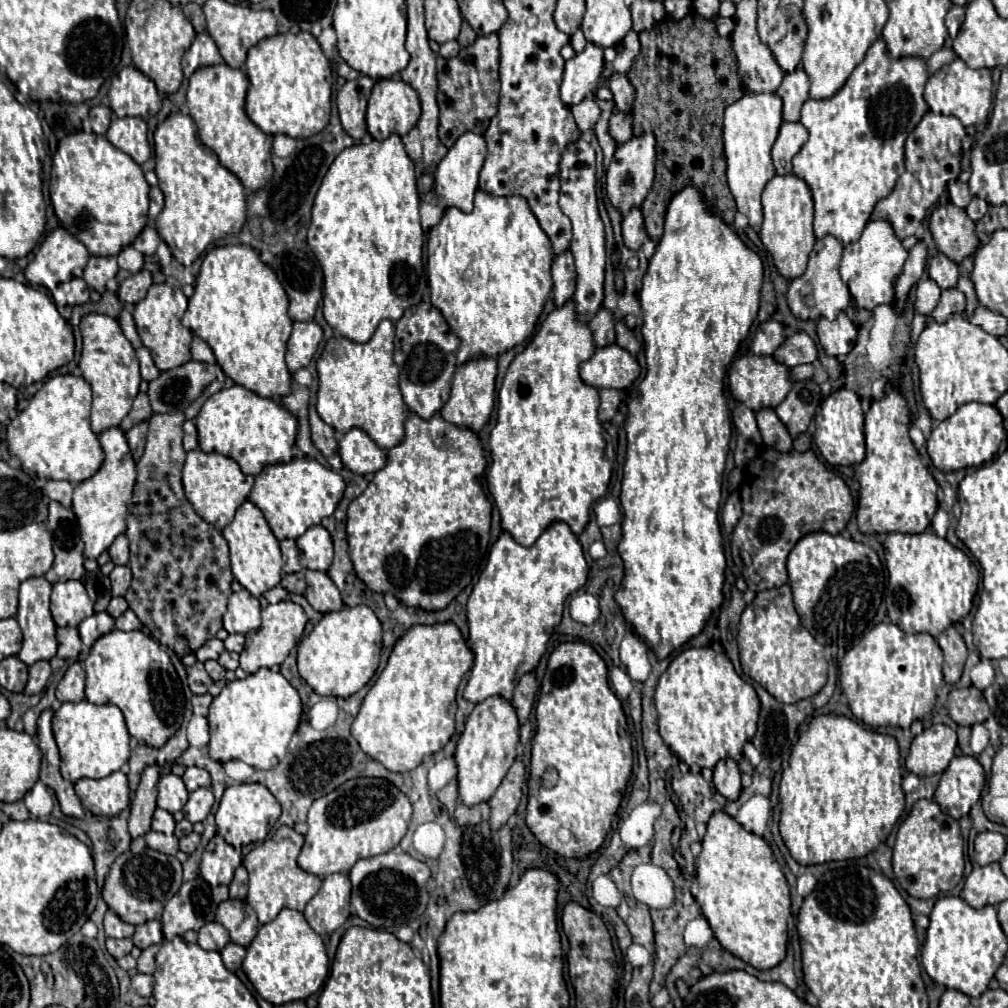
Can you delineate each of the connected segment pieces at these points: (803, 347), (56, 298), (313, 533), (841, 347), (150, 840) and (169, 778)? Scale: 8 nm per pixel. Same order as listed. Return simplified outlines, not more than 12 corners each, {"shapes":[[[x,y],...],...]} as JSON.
{"shapes":[[[796,332],[774,352],[788,368],[818,358],[814,340]],[[72,278],[52,292],[58,305],[76,306],[90,300],[82,278]],[[324,526],[308,528],[296,542],[304,568],[330,568],[334,548]],[[838,312],[818,322],[818,340],[844,358],[856,344],[856,326]],[[144,834],[146,846],[164,854],[178,852],[178,838]],[[166,774],[158,782],[158,806],[178,812],[188,800],[180,776]]]}

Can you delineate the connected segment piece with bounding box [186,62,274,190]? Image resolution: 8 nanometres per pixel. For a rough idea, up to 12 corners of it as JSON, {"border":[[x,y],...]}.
{"border":[[190,76],[200,140],[248,190],[274,174],[272,142],[246,116],[248,76]]}

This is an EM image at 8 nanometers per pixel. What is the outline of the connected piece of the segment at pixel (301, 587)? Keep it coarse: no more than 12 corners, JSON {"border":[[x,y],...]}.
{"border":[[304,572],[286,574],[280,582],[288,592],[304,594]]}

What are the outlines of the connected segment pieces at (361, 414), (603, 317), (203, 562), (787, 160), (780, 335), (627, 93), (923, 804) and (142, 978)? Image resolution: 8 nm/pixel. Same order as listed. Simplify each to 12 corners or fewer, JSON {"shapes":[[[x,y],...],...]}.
{"shapes":[[[394,322],[366,344],[330,338],[316,362],[318,414],[384,450],[408,414]],[[600,308],[590,320],[598,348],[614,344],[614,316]],[[182,412],[152,414],[124,596],[180,658],[216,638],[228,542],[184,496]],[[782,122],[772,146],[776,174],[792,172],[792,158],[808,140],[808,130]],[[770,318],[752,340],[756,356],[772,354],[784,342],[784,326]],[[620,72],[608,78],[616,106],[632,110],[634,88],[628,76]],[[918,800],[898,828],[892,866],[914,898],[964,876],[958,820]],[[136,974],[134,990],[144,998],[152,996],[154,976]]]}

